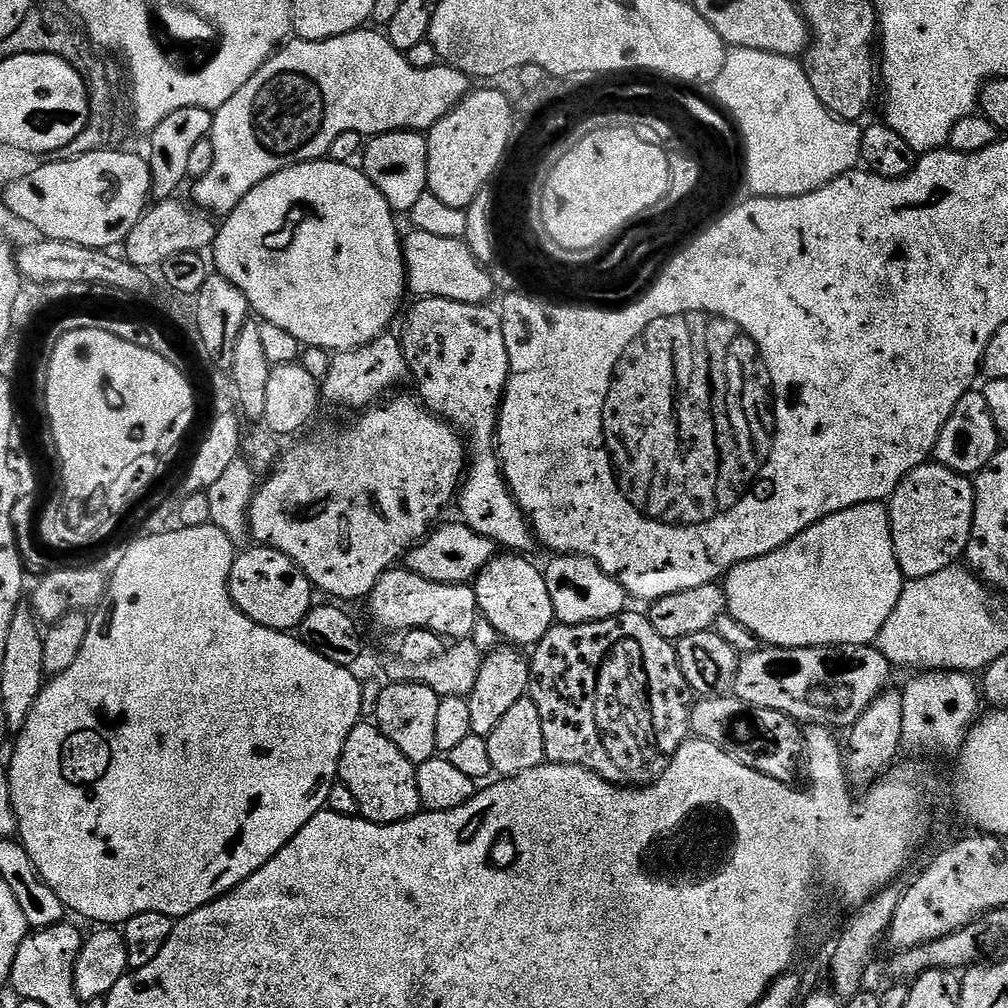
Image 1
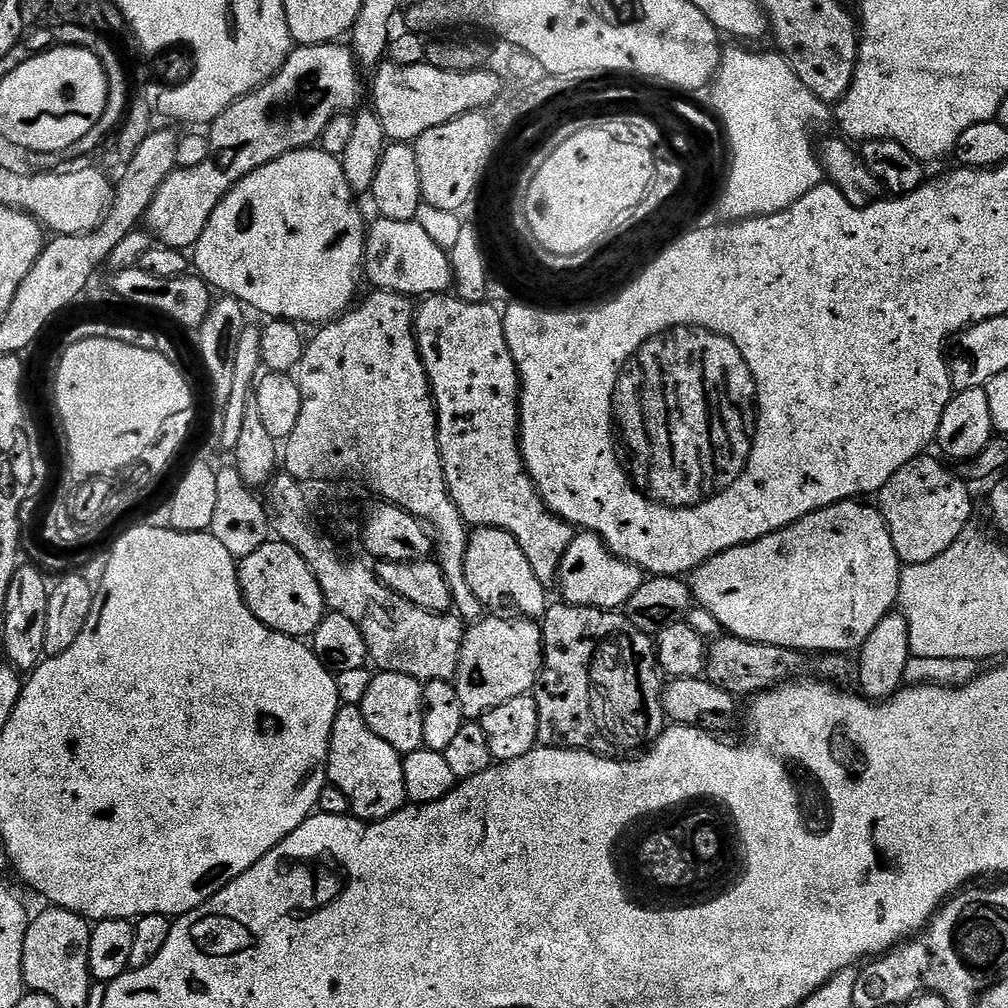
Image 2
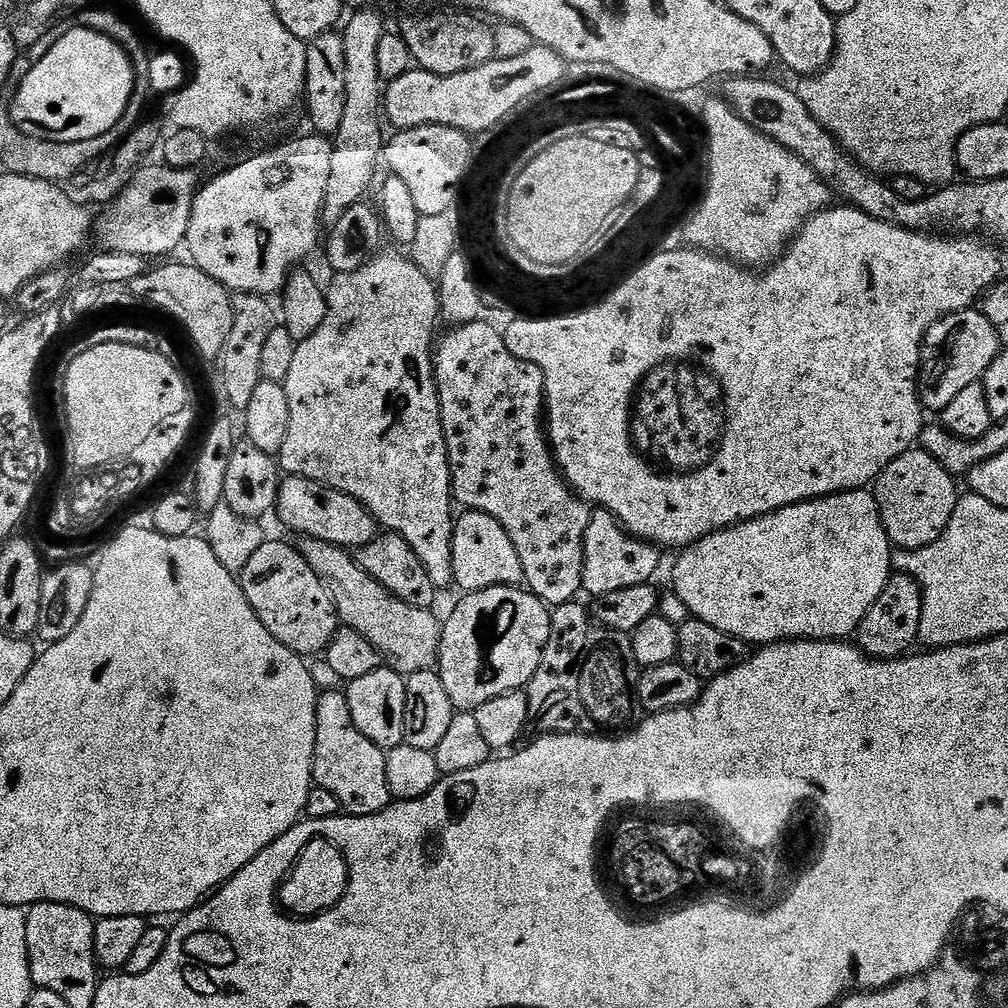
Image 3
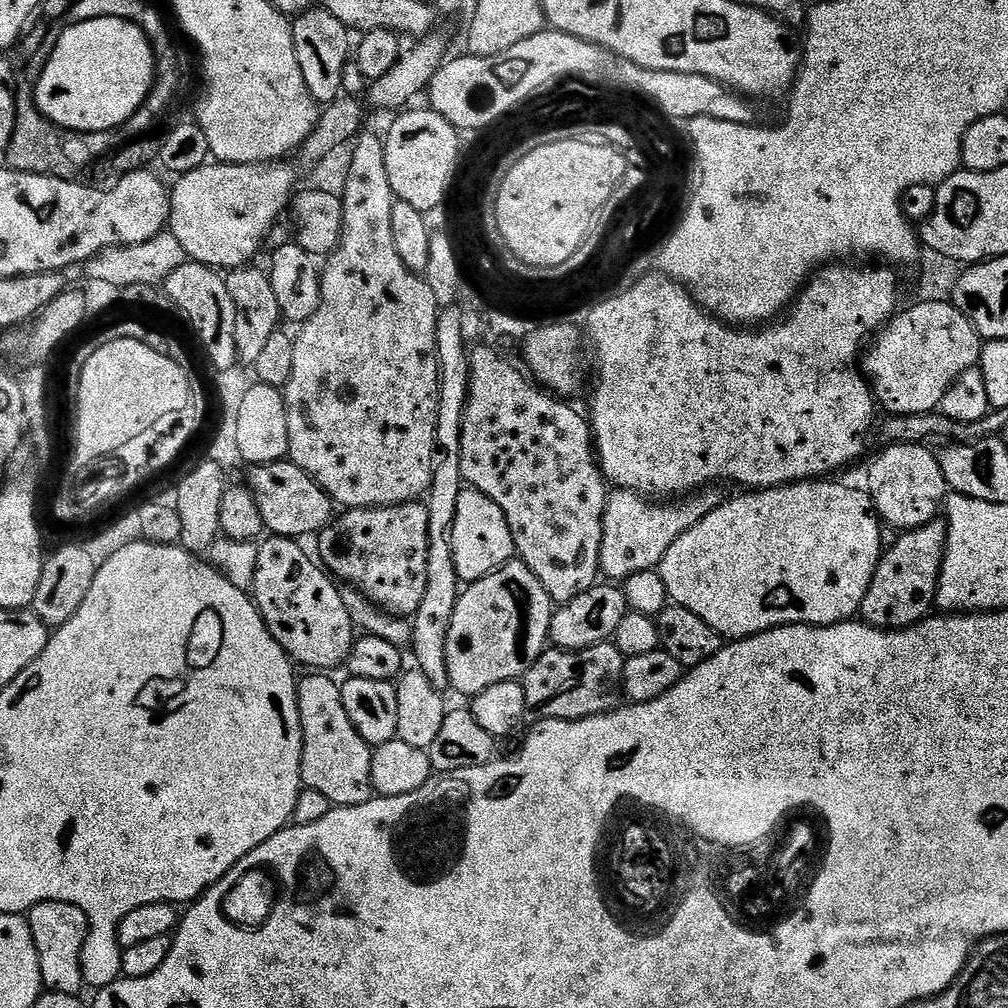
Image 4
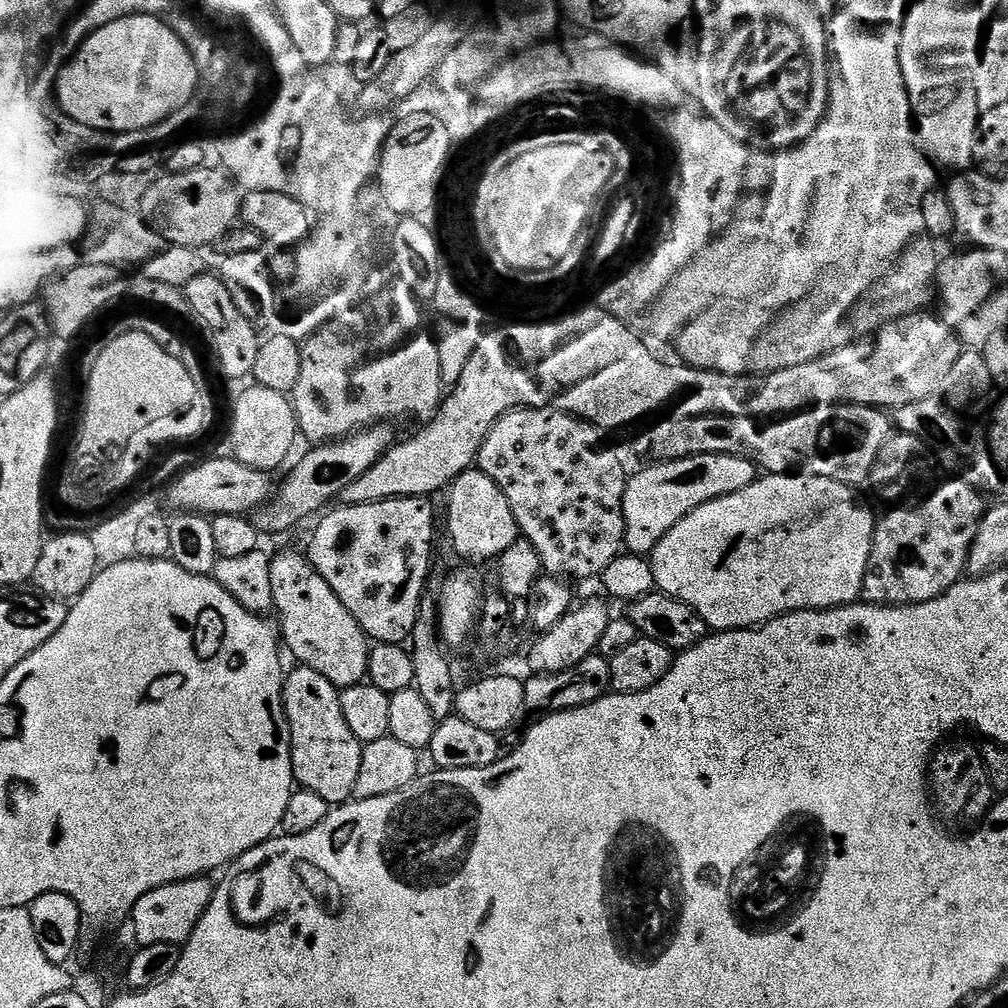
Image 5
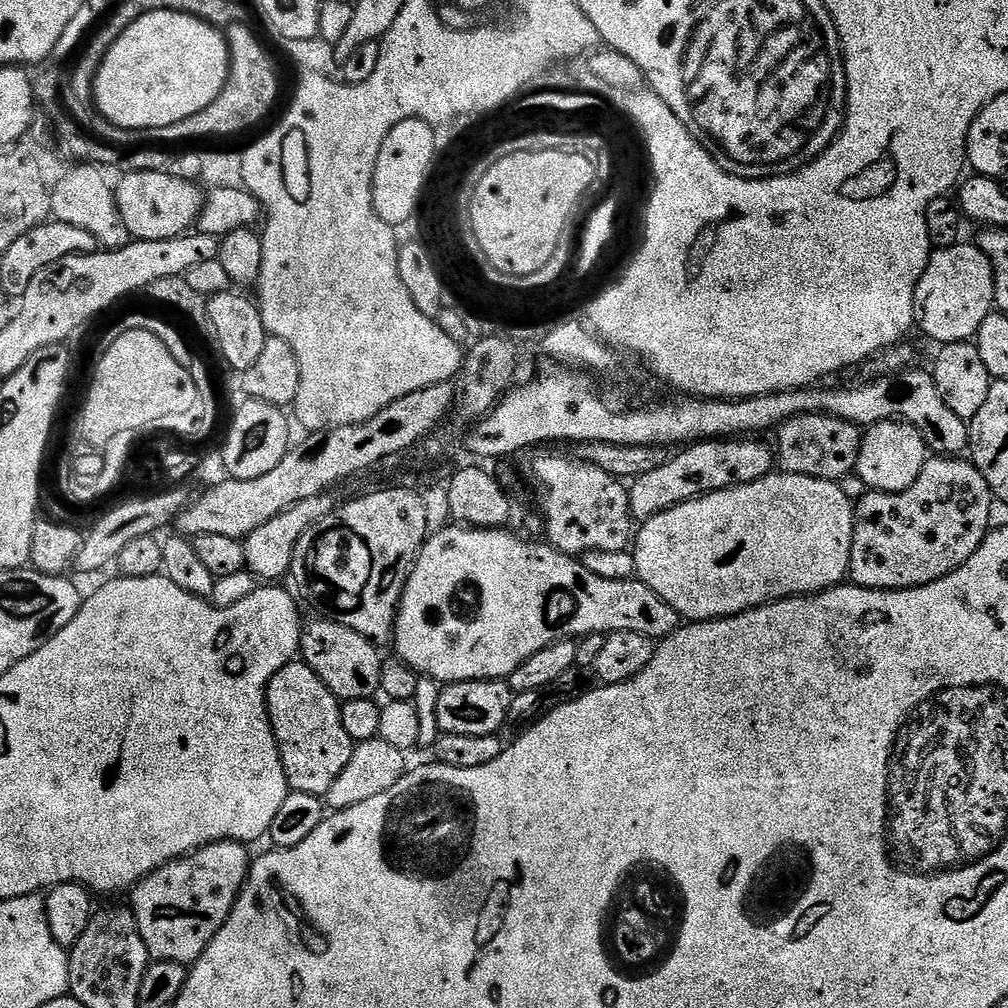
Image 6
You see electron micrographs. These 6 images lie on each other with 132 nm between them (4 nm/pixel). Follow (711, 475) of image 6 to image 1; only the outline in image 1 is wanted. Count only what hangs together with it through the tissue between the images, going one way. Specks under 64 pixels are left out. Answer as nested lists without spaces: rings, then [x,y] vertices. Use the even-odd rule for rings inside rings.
[[[556,554],[548,568],[543,569],[546,590],[550,590],[550,603],[561,624],[585,624],[602,618],[610,618],[629,607],[628,592],[617,580],[607,576],[593,560],[585,556]]]

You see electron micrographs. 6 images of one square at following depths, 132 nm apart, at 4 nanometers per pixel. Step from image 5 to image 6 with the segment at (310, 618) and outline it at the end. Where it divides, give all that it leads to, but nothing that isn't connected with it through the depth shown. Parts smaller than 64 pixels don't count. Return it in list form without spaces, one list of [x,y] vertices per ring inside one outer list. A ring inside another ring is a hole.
[[[319,618],[320,620],[312,620],[303,625],[302,635],[300,637],[300,652],[302,653],[303,663],[310,666],[310,670],[314,670],[314,674],[318,674],[318,678],[322,678],[322,682],[328,687],[330,691],[336,695],[337,700],[343,702],[346,700],[357,700],[358,698],[366,698],[367,700],[379,697],[381,695],[380,683],[382,682],[382,666],[384,665],[384,660],[382,655],[380,656],[381,649],[377,645],[372,644],[366,637],[362,634],[358,634],[354,630],[350,630],[346,626],[342,626],[338,621],[331,618]]]

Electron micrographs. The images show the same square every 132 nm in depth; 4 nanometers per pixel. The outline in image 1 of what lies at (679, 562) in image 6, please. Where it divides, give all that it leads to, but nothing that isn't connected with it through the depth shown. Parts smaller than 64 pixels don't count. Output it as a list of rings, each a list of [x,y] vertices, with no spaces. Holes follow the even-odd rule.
[[[883,503],[855,504],[846,510],[838,510],[802,530],[802,534],[795,536],[786,546],[766,554],[762,558],[754,558],[742,562],[729,570],[722,581],[722,587],[728,603],[727,615],[734,617],[746,630],[750,630],[765,645],[773,648],[831,648],[837,644],[867,644],[871,645],[879,637],[882,626],[886,626],[886,618],[894,614],[894,606],[898,606],[898,598],[905,586],[904,575],[898,566],[898,558],[894,554],[892,541],[892,523],[888,517],[887,507]]]

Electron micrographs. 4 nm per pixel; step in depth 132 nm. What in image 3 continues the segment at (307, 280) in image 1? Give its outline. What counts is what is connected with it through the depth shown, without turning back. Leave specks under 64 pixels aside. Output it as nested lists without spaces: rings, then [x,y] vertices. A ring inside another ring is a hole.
[[[307,134],[308,136],[300,136],[297,140],[288,140],[285,144],[280,144],[277,148],[272,148],[269,152],[260,152],[257,156],[252,156],[249,160],[244,160],[241,164],[236,164],[233,168],[225,170],[221,176],[213,178],[209,184],[201,183],[199,185],[196,198],[194,200],[194,210],[190,216],[190,226],[188,227],[188,239],[186,241],[186,249],[190,255],[191,263],[195,264],[206,274],[210,274],[210,278],[214,278],[218,282],[222,282],[229,292],[235,294],[237,292],[249,292],[250,294],[258,294],[259,296],[267,296],[269,298],[283,293],[284,286],[289,278],[290,273],[297,266],[303,265],[304,259],[311,254],[316,248],[316,243],[321,243],[322,232],[320,236],[320,228],[322,229],[321,212],[323,210],[323,202],[326,198],[326,186],[330,177],[330,164],[333,141],[327,136],[319,134]]]

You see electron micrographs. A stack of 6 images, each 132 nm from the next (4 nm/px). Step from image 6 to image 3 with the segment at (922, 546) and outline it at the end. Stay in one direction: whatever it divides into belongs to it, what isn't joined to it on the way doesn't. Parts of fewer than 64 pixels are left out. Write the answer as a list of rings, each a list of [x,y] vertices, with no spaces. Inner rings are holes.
[[[893,574],[888,580],[886,590],[878,594],[878,602],[870,606],[866,618],[862,618],[854,633],[855,643],[867,656],[890,660],[903,656],[920,638],[920,623],[922,622],[922,602],[924,594],[920,591],[918,582],[907,574]]]

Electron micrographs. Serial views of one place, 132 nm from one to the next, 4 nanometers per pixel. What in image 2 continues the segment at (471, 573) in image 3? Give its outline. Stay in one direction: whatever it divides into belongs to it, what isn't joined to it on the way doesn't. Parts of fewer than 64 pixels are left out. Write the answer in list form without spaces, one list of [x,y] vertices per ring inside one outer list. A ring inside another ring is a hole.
[[[478,528],[468,537],[466,550],[466,582],[470,582],[470,590],[478,594],[478,598],[486,606],[492,604],[509,604],[513,613],[521,617],[540,618],[548,611],[550,599],[546,593],[546,585],[534,578],[534,569],[522,554],[522,546],[506,530],[497,528]]]

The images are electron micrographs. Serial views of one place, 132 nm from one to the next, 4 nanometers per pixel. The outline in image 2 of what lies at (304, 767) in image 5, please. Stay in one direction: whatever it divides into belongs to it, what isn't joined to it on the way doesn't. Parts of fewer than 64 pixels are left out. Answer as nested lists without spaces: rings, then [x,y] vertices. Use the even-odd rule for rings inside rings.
[[[345,703],[334,718],[334,730],[330,734],[330,754],[328,755],[328,783],[333,784],[342,794],[346,794],[351,815],[365,822],[385,820],[409,803],[406,794],[406,774],[402,754],[390,746],[390,742],[382,742],[370,726],[366,726],[366,718],[362,718],[362,710],[355,703]]]

